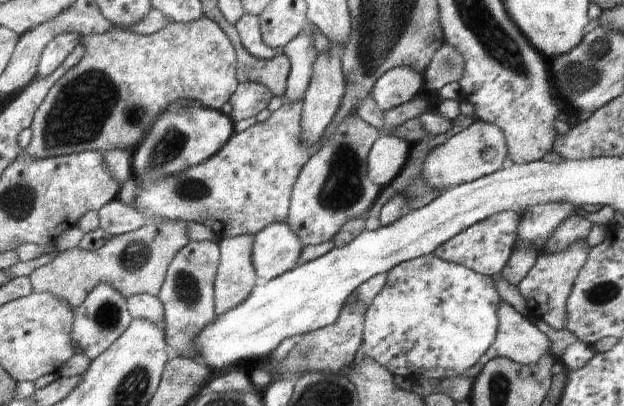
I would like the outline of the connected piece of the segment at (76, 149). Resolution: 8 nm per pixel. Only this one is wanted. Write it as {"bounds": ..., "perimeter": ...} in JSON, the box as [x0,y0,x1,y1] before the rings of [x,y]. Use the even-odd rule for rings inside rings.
{"bounds":[27,16,238,158],"perimeter":[[[202,16],[198,21],[187,24],[169,22],[165,28],[153,34],[135,34],[127,29],[114,27],[105,34],[96,34],[95,36],[87,36],[83,38],[83,44],[87,47],[88,55],[76,66],[71,69],[65,77],[63,77],[58,85],[51,91],[50,97],[47,97],[43,106],[39,109],[32,129],[34,137],[27,147],[28,153],[34,158],[45,158],[52,156],[65,156],[66,154],[79,154],[85,150],[94,150],[105,153],[110,150],[122,150],[132,152],[141,144],[146,134],[151,131],[160,119],[162,114],[167,111],[167,107],[179,99],[187,99],[187,101],[200,101],[203,107],[221,111],[223,105],[230,101],[230,98],[238,90],[237,79],[237,51],[233,47],[233,43],[227,38],[225,31],[213,22],[210,18]]]}

